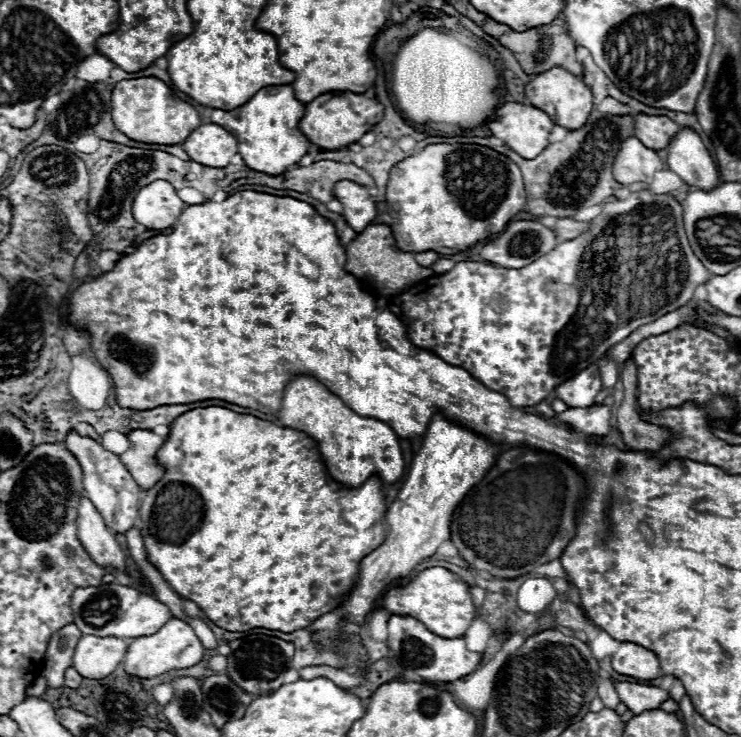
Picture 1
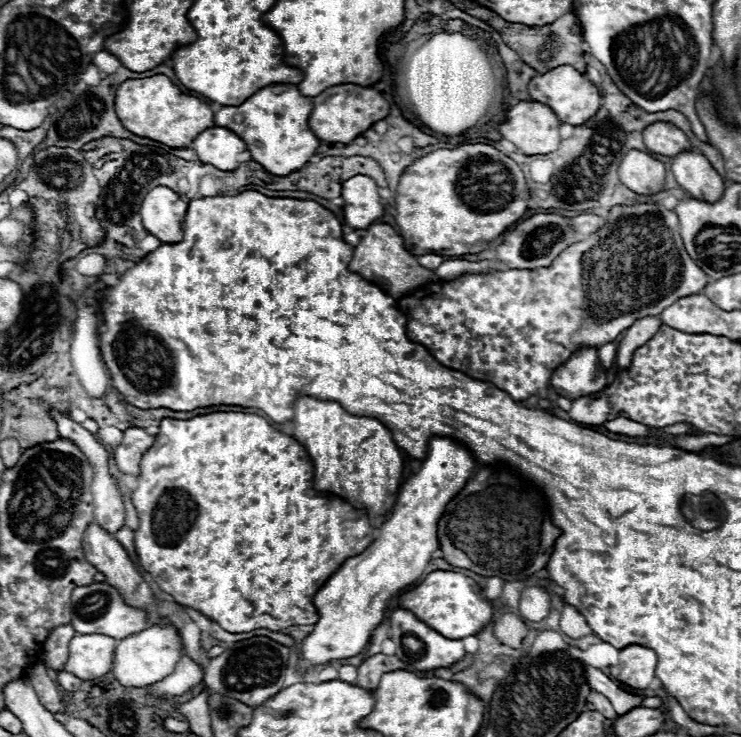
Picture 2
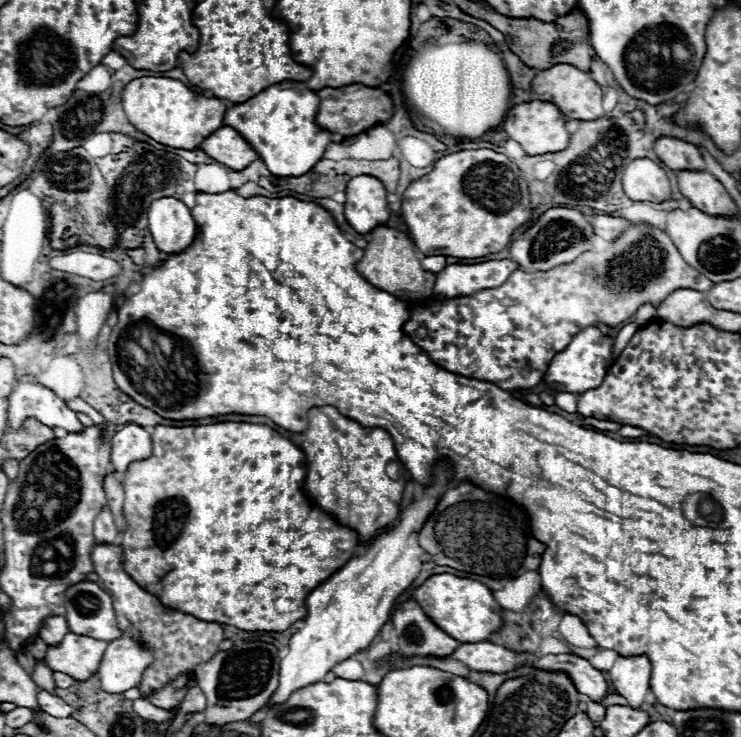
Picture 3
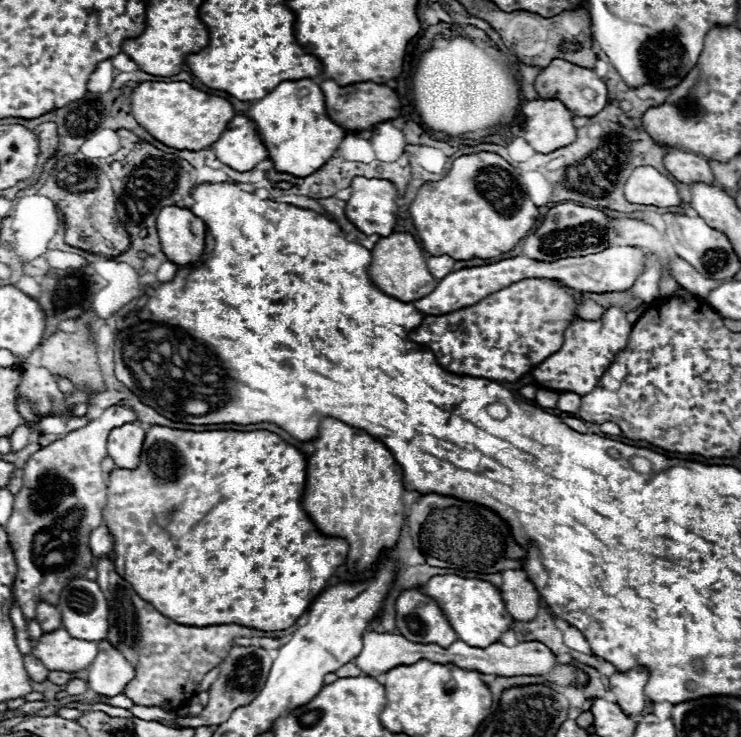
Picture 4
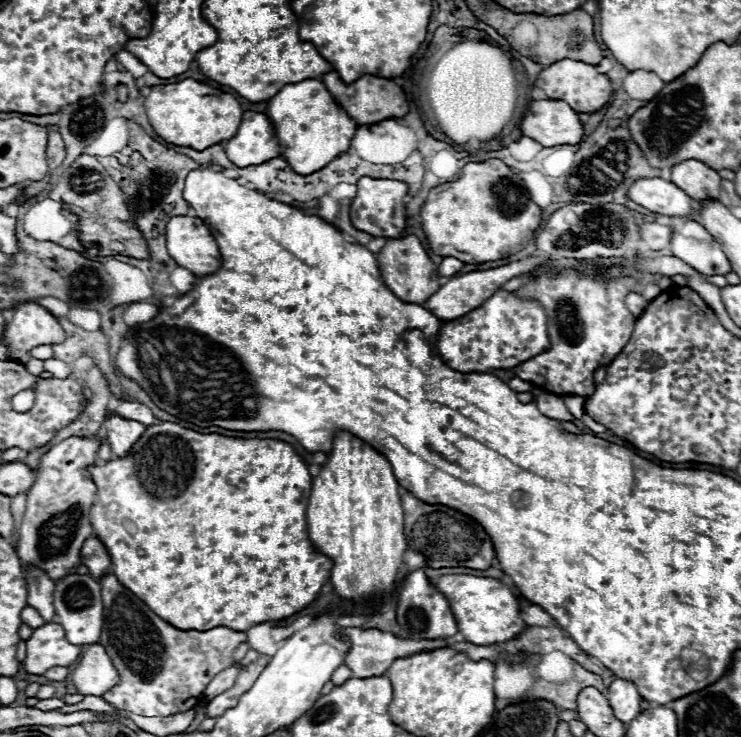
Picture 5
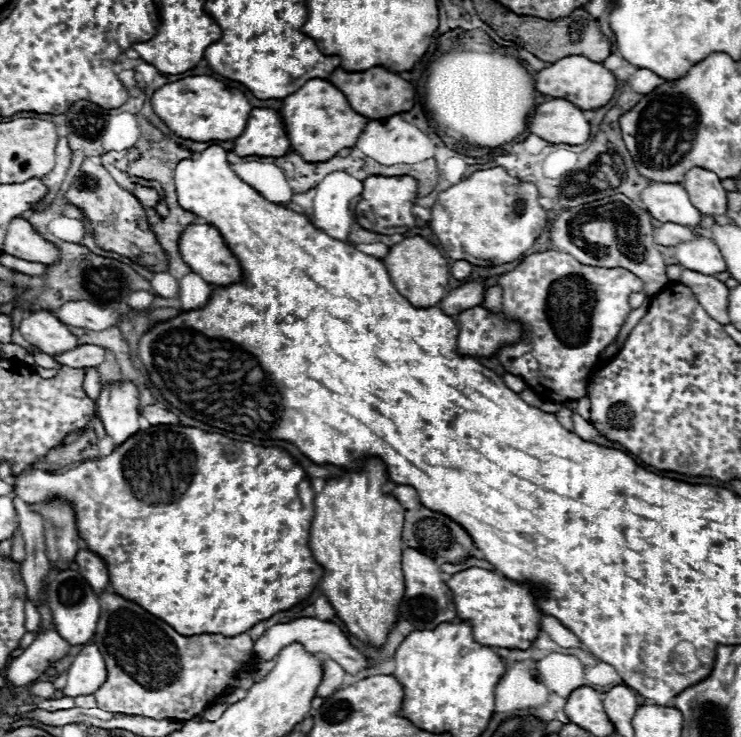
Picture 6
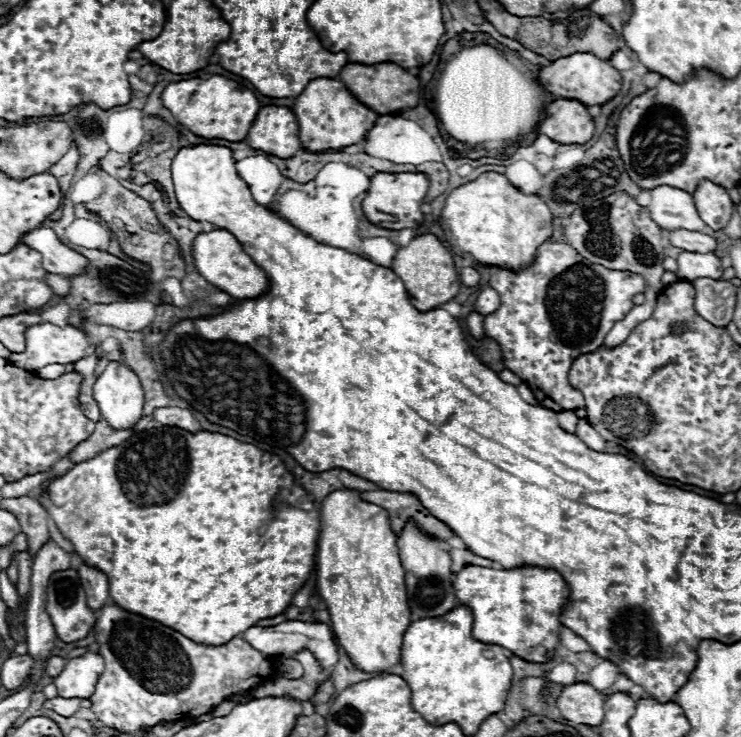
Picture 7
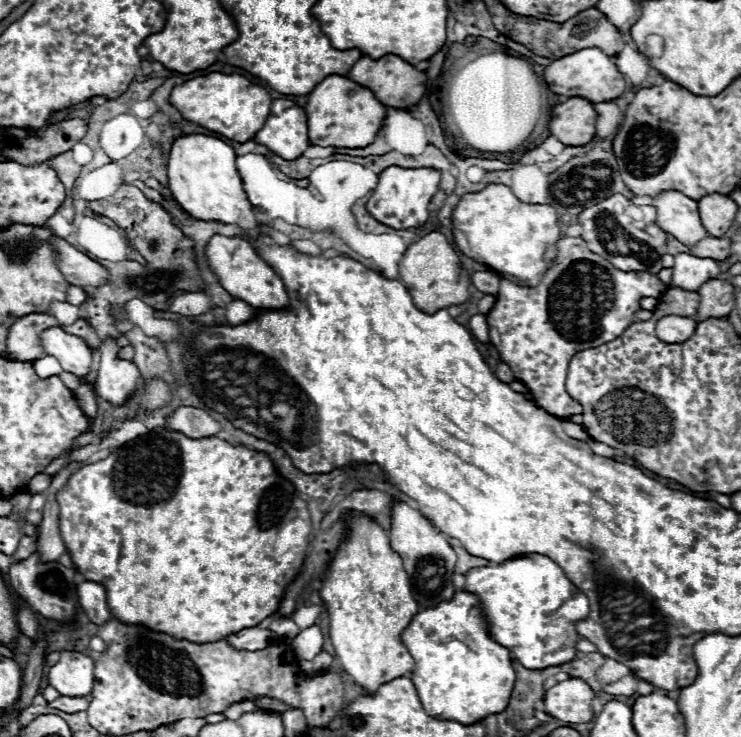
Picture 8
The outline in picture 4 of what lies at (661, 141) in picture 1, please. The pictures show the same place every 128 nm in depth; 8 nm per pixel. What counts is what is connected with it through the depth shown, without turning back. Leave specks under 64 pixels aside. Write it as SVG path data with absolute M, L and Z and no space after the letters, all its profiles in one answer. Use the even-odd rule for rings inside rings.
M672 148L664 154L664 166L682 184L692 184L692 182L712 184L712 180L714 180L708 160L704 160L702 156L696 156L692 152L678 150L678 148Z

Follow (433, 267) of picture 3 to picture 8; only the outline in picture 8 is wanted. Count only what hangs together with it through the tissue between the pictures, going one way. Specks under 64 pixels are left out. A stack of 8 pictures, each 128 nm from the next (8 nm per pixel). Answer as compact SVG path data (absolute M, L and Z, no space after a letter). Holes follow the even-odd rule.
M474 272L474 274L472 274L472 284L474 284L480 292L496 296L496 294L498 294L500 280L498 280L496 276L492 276L490 272Z

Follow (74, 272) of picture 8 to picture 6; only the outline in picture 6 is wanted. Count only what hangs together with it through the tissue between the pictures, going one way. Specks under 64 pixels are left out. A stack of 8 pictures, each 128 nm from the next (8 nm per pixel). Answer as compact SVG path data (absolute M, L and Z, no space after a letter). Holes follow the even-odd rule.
M14 218L8 224L6 238L4 238L4 252L40 264L50 264L56 262L58 258L56 248L46 240L42 240L42 236L36 234L34 228L24 218Z

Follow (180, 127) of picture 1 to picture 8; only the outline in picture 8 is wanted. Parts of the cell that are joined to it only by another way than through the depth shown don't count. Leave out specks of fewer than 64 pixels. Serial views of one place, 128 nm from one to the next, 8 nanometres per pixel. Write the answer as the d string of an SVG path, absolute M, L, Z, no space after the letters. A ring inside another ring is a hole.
M212 72L208 76L198 76L180 86L174 86L170 92L170 104L188 122L194 122L206 130L218 132L230 140L248 142L262 128L262 124L270 112L272 98L262 86L250 82L248 78L244 78L240 74Z

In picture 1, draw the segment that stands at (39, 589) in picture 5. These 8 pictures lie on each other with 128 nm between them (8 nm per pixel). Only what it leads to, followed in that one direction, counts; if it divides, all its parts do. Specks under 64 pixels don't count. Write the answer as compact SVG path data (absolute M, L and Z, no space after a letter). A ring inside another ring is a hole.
M68 624L52 634L46 656L44 656L46 664L42 670L50 688L64 686L64 672L66 672L66 668L72 666L72 654L74 654L74 648L80 638L82 638L82 632L76 624Z

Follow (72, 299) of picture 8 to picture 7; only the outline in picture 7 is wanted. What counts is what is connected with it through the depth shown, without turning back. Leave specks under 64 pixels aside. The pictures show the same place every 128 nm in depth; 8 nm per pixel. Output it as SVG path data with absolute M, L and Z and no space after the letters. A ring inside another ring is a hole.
M46 272L46 284L50 284L52 292L58 294L58 296L68 294L68 288L70 288L66 276L58 276L58 274L52 274L52 272Z

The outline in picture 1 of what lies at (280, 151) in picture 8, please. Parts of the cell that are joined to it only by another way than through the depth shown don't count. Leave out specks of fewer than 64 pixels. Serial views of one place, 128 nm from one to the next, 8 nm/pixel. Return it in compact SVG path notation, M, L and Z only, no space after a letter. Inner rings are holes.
M218 124L198 126L182 142L182 148L194 162L202 166L210 166L210 168L228 166L230 158L238 152L236 138Z

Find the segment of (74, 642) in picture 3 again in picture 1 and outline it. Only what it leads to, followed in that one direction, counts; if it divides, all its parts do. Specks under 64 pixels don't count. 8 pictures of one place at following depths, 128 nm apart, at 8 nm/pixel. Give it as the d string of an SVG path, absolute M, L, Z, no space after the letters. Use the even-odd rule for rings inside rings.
M82 636L76 644L72 666L78 670L80 676L100 680L114 672L114 668L122 662L128 650L128 642L124 638L114 636Z

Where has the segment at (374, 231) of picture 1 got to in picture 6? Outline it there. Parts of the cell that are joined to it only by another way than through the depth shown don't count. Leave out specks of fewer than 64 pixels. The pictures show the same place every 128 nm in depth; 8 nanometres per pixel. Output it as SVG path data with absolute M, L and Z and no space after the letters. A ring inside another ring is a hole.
M422 236L404 238L402 242L390 246L390 252L382 258L386 264L388 276L396 290L416 308L432 308L438 304L446 292L448 292L448 280L450 280L450 264L440 254L440 250L432 244L428 244Z

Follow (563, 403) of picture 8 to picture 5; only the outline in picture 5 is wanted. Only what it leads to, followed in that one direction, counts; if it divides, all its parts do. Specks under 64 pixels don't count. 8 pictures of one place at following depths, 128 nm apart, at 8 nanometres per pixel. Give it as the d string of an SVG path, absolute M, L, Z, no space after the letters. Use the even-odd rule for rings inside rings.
M574 268L538 272L536 278L536 282L526 284L524 288L516 290L516 294L536 298L542 304L548 314L548 334L552 346L548 352L518 364L512 368L512 372L534 386L542 386L542 390L552 390L552 394L590 396L596 390L596 368L608 366L632 336L636 316L628 312L624 298L632 290L634 280L630 276L590 276L584 270Z

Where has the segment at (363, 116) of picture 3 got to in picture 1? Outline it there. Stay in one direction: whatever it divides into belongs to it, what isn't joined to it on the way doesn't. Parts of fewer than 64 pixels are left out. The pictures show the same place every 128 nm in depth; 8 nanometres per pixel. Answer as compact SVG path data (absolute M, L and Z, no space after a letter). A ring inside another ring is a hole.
M326 92L306 104L306 112L298 128L314 146L324 150L338 150L356 142L360 136L372 130L372 126L378 124L382 116L384 116L384 108L374 98L366 98L354 92Z

